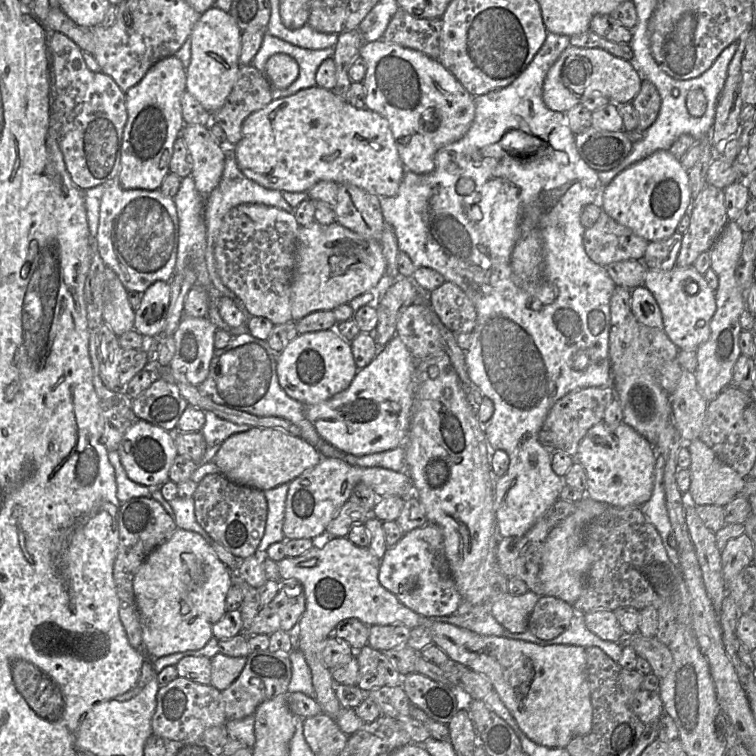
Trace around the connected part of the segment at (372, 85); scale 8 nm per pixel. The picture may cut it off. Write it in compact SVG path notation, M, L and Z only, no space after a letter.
M376 40L364 43L358 56L366 62L366 108L388 121L406 170L431 173L437 151L470 129L475 117L474 96L437 59L420 51Z

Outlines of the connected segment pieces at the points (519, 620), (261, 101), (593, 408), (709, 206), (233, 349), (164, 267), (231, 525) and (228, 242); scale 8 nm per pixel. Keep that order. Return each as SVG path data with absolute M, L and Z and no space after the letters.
M530 590L521 595L506 593L491 602L490 612L510 632L522 633L528 629L529 616L539 598Z
M251 64L241 66L224 105L212 113L212 122L223 129L228 146L235 146L241 139L244 120L272 100L271 84L266 75Z
M607 386L577 389L559 399L551 407L542 426L542 430L553 433L555 451L576 455L579 443L591 427L603 421L604 411L614 398L613 387Z
M707 184L692 201L690 210L686 214L690 217L690 224L682 236L681 248L676 261L676 266L679 267L692 266L701 253L710 251L728 223L729 219L724 205L724 190Z
M250 333L233 336L223 349L215 349L209 374L197 386L201 395L218 405L248 412L259 417L276 416L285 418L300 429L303 439L317 448L323 440L315 426L307 418L307 406L291 398L281 387L277 374L278 356L266 340L261 340Z
M116 178L84 190L84 205L99 254L127 291L144 293L156 281L170 282L179 242L179 220L172 198L159 189L123 189Z
M219 472L206 475L198 483L193 499L196 521L214 541L239 559L257 552L268 515L264 491L237 484Z
M240 204L225 214L215 241L215 265L223 284L243 301L251 315L266 317L274 325L293 321L290 296L299 229L295 215L281 208L263 204Z

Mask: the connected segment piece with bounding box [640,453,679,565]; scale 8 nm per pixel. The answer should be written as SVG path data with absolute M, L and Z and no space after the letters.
M656 453L652 495L646 503L640 506L640 510L658 531L671 562L675 565L679 565L679 554L677 549L671 547L668 543L668 537L672 533L672 527L666 507L663 474L664 458L661 454Z

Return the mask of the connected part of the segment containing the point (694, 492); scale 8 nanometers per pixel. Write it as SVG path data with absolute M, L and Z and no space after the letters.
M700 439L684 443L688 447L691 456L689 467L691 483L689 491L684 493L684 504L687 501L700 505L716 505L724 507L743 491L745 479L733 468L722 462L716 454Z

